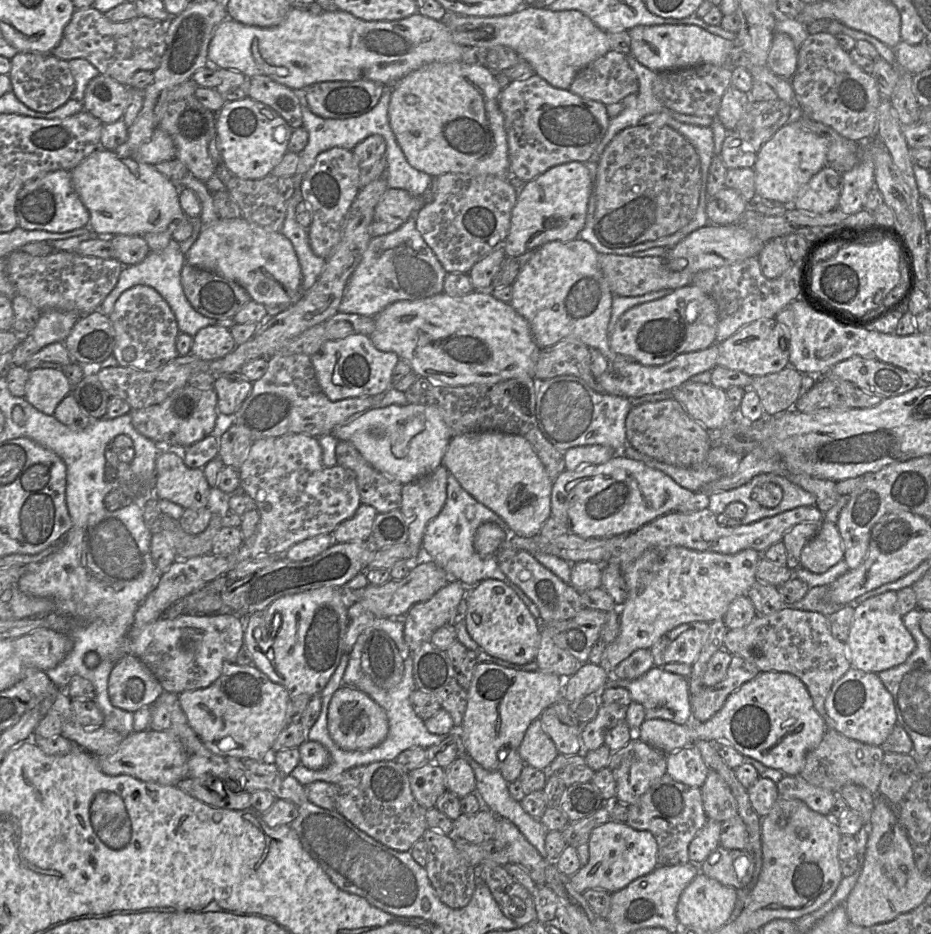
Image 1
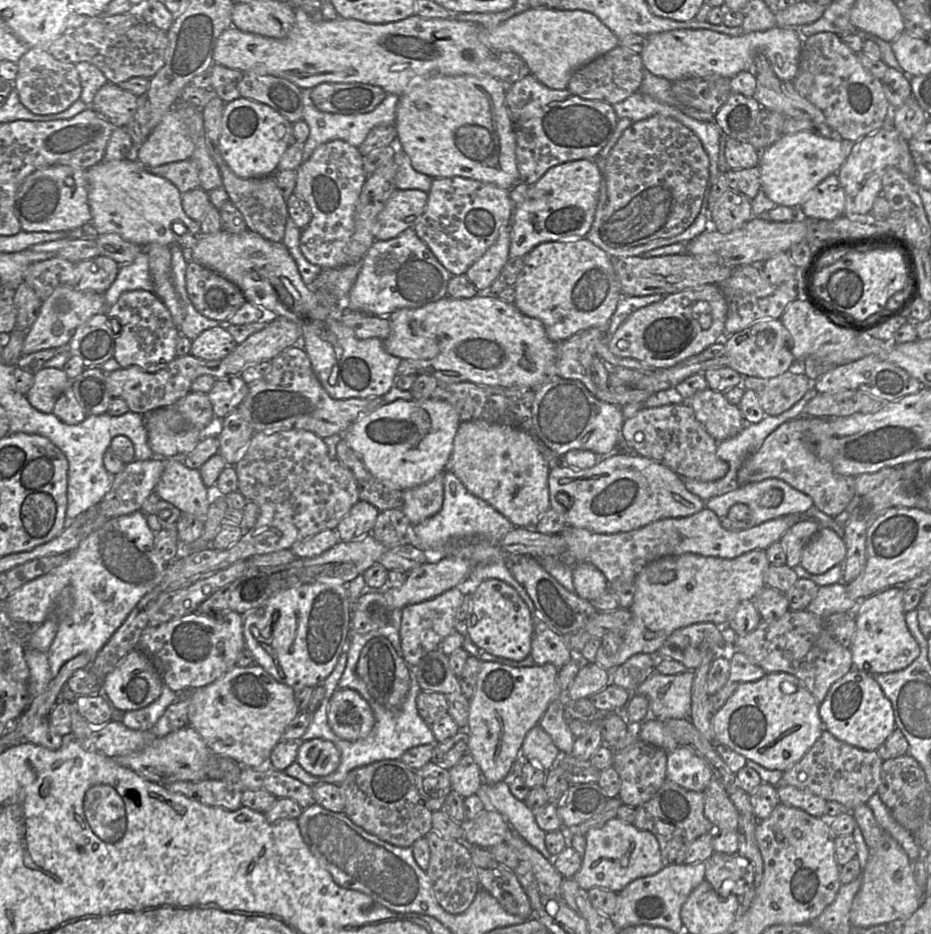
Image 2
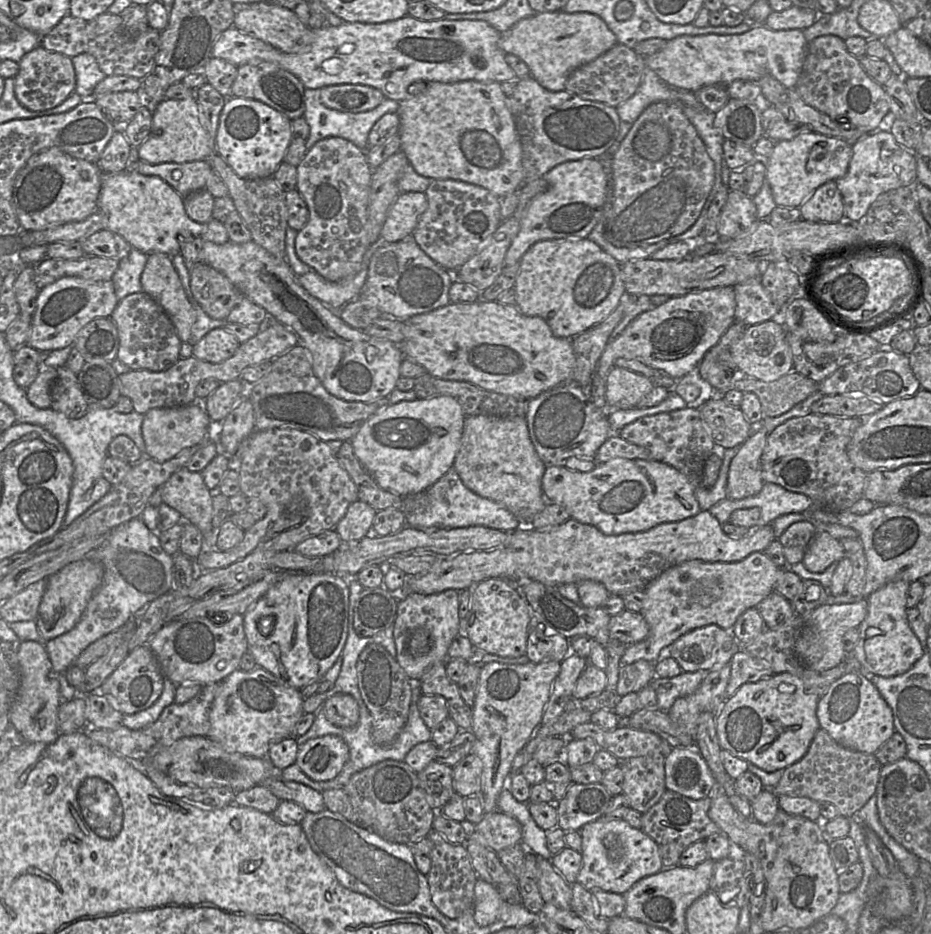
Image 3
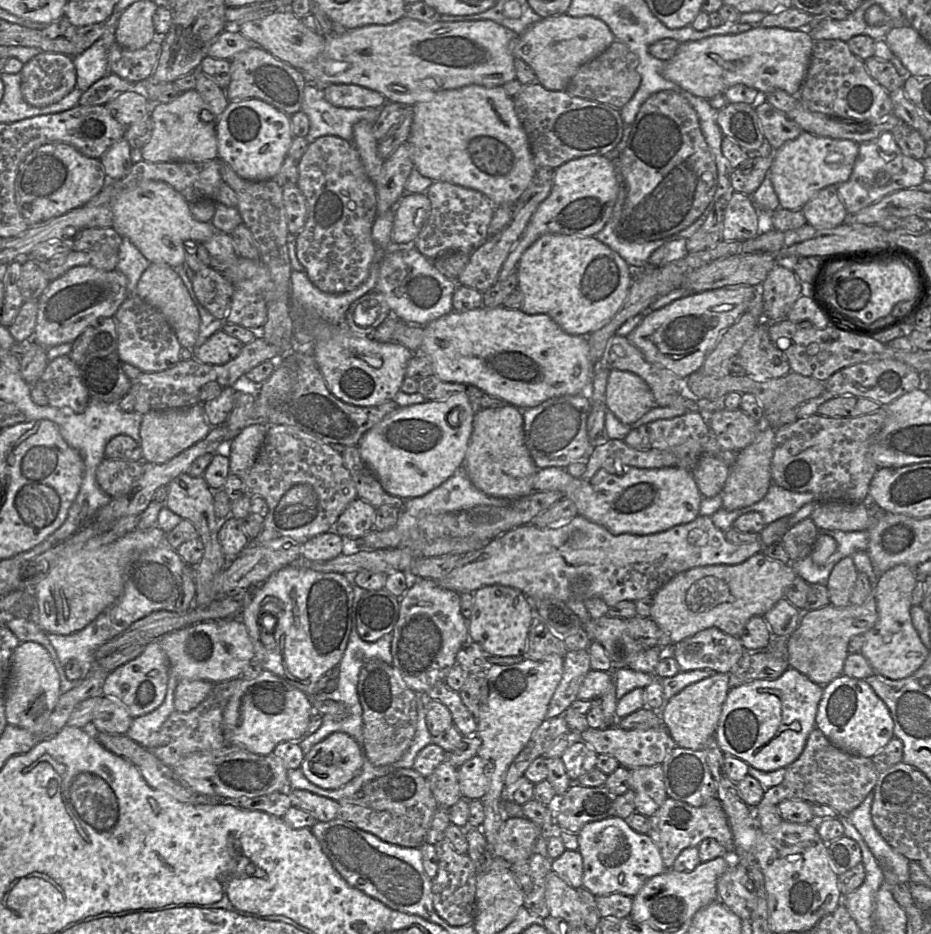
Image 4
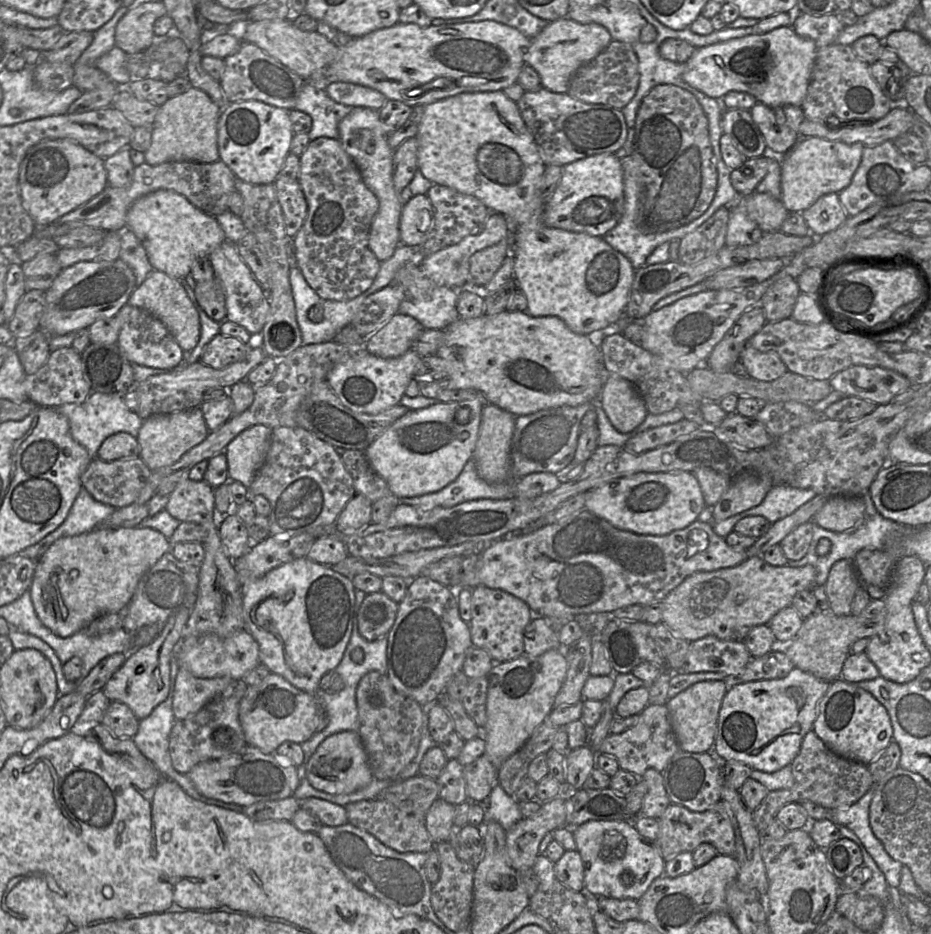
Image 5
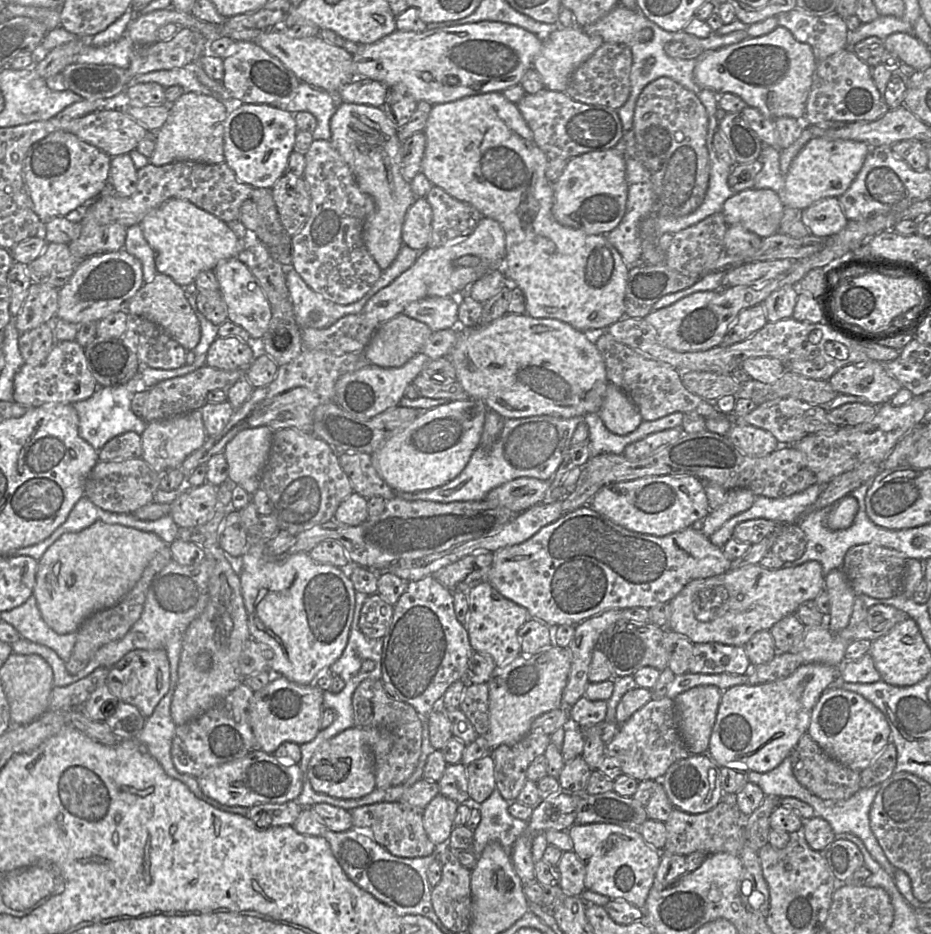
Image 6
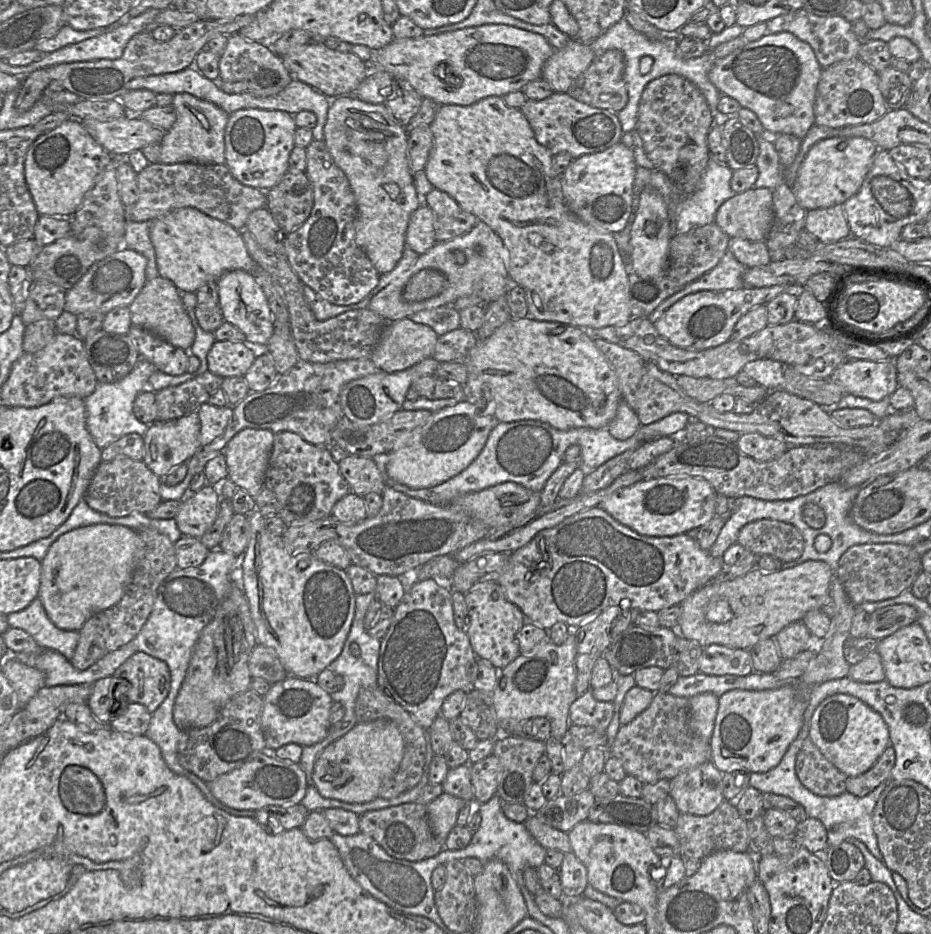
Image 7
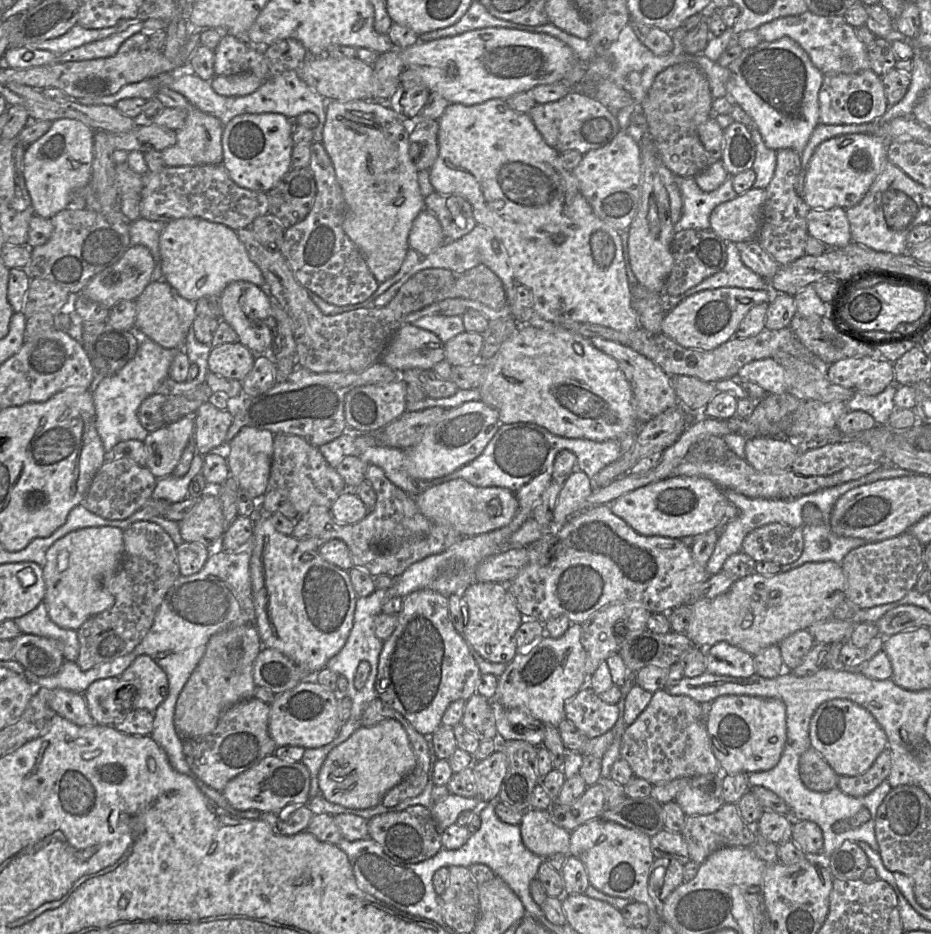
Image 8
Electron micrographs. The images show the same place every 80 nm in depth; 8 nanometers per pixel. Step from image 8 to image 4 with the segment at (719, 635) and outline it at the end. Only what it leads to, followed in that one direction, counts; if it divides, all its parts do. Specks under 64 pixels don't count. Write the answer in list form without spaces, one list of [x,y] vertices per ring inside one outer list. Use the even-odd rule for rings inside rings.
[[[757,553],[748,560],[737,565],[710,565],[703,567],[696,567],[690,570],[681,572],[674,576],[664,586],[662,586],[653,596],[653,605],[651,607],[650,618],[662,629],[662,631],[669,636],[671,643],[676,644],[688,637],[691,637],[698,632],[715,627],[722,632],[731,636],[739,637],[748,620],[753,616],[764,616],[780,599],[784,598],[785,591],[788,586],[798,577],[790,564],[783,564],[778,561],[767,558],[763,553]]]

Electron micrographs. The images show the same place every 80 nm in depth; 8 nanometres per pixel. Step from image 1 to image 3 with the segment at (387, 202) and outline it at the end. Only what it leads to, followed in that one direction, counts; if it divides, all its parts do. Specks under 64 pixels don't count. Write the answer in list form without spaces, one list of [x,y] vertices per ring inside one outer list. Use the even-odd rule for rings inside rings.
[[[401,192],[388,211],[380,239],[394,243],[411,236],[427,207],[424,192]]]

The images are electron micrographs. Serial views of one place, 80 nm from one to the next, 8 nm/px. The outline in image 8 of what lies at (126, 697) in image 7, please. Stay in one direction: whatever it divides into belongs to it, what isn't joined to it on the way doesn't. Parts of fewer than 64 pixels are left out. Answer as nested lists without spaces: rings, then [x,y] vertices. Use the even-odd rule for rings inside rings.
[[[147,655],[136,657],[120,677],[126,681],[120,688],[122,692],[128,685],[132,686],[129,686],[131,689],[125,694],[126,699],[121,698],[119,701],[121,703],[127,701],[134,709],[154,712],[169,694],[169,680],[166,672]],[[132,689],[134,695],[133,701],[130,702]]]

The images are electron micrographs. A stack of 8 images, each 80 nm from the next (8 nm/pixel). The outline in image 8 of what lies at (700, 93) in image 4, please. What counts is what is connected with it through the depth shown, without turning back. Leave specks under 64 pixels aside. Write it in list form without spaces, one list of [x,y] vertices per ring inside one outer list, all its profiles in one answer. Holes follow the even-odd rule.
[[[787,36],[772,42],[760,41],[753,48],[743,49],[728,69],[727,94],[752,118],[765,145],[774,151],[788,148],[801,154],[819,124],[818,95],[823,83],[823,73],[812,63],[806,51]]]

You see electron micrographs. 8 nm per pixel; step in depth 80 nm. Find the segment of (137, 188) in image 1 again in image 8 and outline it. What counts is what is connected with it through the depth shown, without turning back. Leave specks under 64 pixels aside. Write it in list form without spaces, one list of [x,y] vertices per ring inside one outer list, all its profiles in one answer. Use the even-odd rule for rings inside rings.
[[[198,217],[173,220],[165,224],[159,249],[163,280],[189,301],[195,302],[205,296],[220,296],[225,287],[235,281],[265,287],[262,272],[250,259],[237,232],[223,224]]]

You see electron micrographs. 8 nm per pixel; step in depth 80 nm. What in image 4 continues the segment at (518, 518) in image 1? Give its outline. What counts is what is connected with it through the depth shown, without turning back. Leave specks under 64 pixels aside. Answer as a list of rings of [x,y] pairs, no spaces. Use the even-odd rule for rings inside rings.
[[[505,405],[478,410],[473,430],[461,465],[470,481],[483,493],[511,501],[534,492],[534,478],[539,470],[525,445],[521,409]]]

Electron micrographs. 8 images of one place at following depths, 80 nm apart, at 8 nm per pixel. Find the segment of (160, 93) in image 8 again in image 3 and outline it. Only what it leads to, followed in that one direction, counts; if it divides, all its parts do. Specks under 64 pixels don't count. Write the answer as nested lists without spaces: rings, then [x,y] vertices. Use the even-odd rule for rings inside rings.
[[[195,97],[183,100],[164,99],[153,110],[152,117],[151,132],[137,148],[141,161],[149,164],[185,163],[206,160],[213,154],[211,139],[199,122]]]

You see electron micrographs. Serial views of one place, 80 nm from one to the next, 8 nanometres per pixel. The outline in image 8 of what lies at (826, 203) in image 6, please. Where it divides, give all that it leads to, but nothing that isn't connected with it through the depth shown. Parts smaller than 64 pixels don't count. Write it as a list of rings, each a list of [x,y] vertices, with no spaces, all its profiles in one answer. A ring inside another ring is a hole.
[[[809,209],[807,229],[810,236],[815,237],[828,248],[843,248],[852,242],[847,209]]]

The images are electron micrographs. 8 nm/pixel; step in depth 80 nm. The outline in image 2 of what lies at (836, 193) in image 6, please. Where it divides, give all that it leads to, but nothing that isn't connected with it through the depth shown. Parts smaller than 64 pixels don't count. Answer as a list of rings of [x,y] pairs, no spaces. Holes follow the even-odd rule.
[[[810,132],[782,134],[773,144],[760,151],[759,170],[761,189],[777,206],[799,208],[808,194],[821,181],[836,174],[848,156],[848,144],[839,138],[824,138]]]

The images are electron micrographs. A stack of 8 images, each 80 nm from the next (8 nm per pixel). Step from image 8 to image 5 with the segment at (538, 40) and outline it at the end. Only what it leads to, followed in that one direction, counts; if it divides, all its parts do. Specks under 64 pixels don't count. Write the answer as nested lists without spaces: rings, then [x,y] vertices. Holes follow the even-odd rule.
[[[492,20],[449,23],[420,27],[417,24],[397,24],[375,30],[339,47],[337,57],[325,71],[325,82],[350,82],[370,87],[388,100],[403,102],[412,108],[465,92],[504,90],[518,82],[524,55],[531,39],[517,29]]]

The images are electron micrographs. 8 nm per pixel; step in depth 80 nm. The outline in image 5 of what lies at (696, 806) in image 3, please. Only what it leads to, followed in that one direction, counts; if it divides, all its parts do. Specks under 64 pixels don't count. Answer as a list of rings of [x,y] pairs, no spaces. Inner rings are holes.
[[[720,800],[703,812],[694,812],[684,806],[670,803],[658,818],[659,831],[656,840],[665,861],[682,852],[693,852],[702,843],[712,844],[721,855],[735,856],[735,833],[724,803]]]

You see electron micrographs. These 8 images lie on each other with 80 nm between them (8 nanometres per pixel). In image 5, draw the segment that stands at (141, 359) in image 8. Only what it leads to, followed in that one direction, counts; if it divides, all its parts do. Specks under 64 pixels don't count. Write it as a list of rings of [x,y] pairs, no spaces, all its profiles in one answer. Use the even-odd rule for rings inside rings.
[[[91,392],[81,404],[64,404],[56,410],[65,415],[69,421],[73,439],[86,448],[89,456],[94,459],[102,443],[111,435],[124,432],[138,437],[143,421],[137,413],[126,406],[124,395]]]

